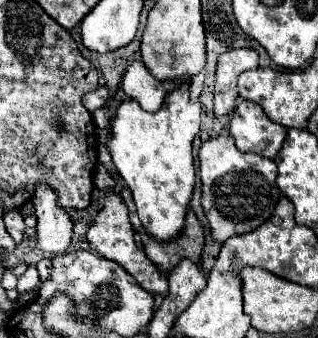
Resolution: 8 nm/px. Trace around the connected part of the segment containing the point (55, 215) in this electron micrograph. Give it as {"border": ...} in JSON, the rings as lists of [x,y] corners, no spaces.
{"border":[[[40,184],[32,198],[38,218],[38,248],[46,254],[64,254],[72,240],[72,220],[66,210],[56,204],[56,200],[56,192],[46,184]]]}

